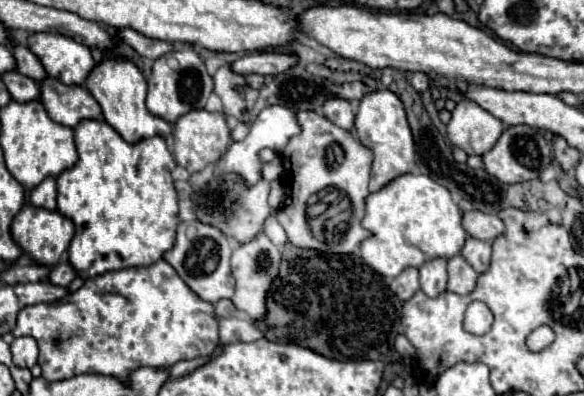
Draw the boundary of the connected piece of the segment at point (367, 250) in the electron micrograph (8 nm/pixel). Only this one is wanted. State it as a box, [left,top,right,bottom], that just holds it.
[361,174,467,278]

